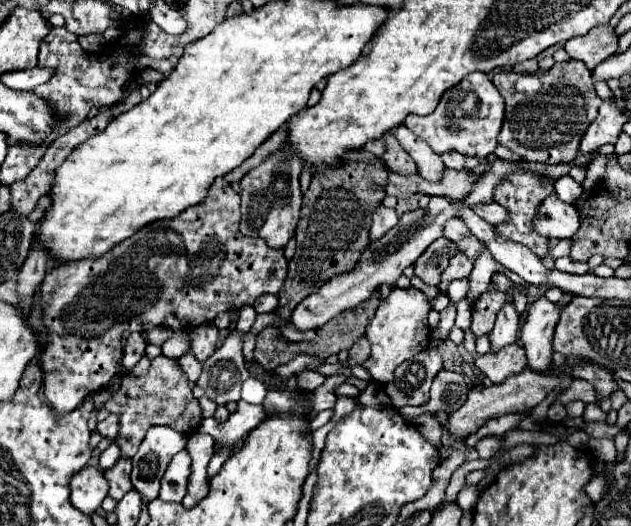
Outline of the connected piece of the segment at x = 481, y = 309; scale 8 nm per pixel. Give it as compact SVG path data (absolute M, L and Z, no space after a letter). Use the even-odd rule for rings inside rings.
M489 286L489 292L491 292L491 294L495 294L495 296L485 296L485 298L481 298L481 300L473 306L471 332L473 332L475 336L489 334L489 332L493 330L495 316L497 316L497 312L501 310L501 306L513 300L513 298L511 298L511 294L499 292L499 290L495 290L493 286Z

